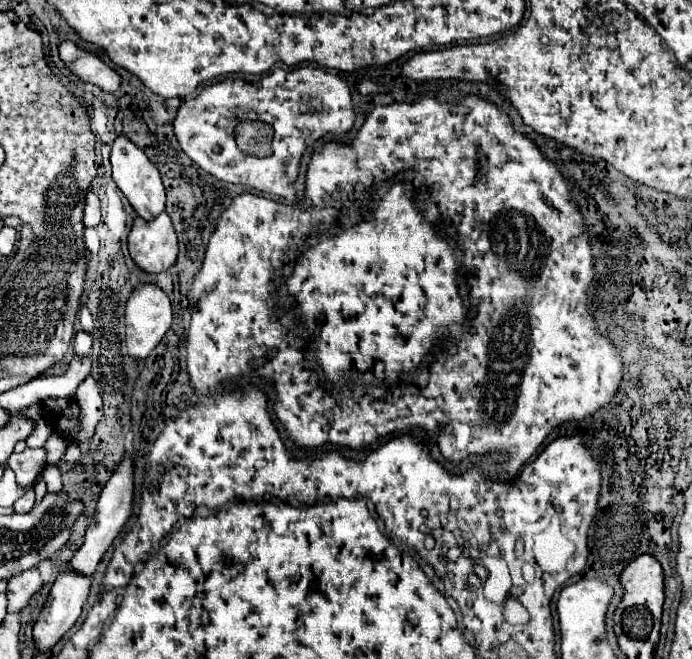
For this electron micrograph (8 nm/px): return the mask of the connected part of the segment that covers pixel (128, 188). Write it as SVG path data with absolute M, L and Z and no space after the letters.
M119 135L111 149L111 165L113 165L113 181L123 191L123 195L129 199L135 213L147 221L155 219L165 209L165 189L161 183L159 169L149 161L145 151L139 149L125 135Z

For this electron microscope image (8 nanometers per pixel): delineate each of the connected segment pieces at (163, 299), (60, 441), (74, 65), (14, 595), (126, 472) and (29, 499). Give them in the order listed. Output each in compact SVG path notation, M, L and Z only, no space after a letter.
M143 283L137 289L133 289L125 307L125 323L127 323L125 343L127 343L129 355L133 359L145 359L163 339L163 335L171 327L171 321L173 321L171 301L161 287L157 287L155 283Z
M51 433L51 437L47 439L47 443L45 443L45 447L49 449L47 451L47 465L51 465L51 463L59 463L59 459L63 457L63 453L65 453L65 449L67 449L67 441L59 435L59 433Z
M65 39L59 45L59 57L83 81L95 83L103 91L109 91L109 93L115 93L119 89L119 83L121 83L119 73L113 71L107 63L103 63L101 57L97 57L97 55L85 51L85 49L81 49L77 43Z
M29 569L29 571L23 571L21 575L11 577L7 585L7 599L9 599L7 611L19 613L31 601L31 597L41 589L41 585L43 581L37 569Z
M131 457L129 459L123 459L113 475L109 477L109 481L105 483L101 495L99 495L99 503L97 503L97 511L95 511L95 519L89 523L87 527L87 533L85 533L85 543L81 545L81 549L73 555L73 559L69 561L69 567L73 571L81 571L85 575L91 575L101 557L105 555L105 551L109 549L109 545L113 543L113 539L119 535L119 531L123 529L123 525L131 519L133 515L133 493L135 493L135 485L133 485L133 461Z
M29 487L25 491L25 495L15 501L13 507L15 507L15 513L27 513L27 511L31 511L33 505L35 505L35 493L33 493L33 487Z

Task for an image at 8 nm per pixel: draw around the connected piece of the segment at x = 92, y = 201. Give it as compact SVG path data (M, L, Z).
M91 193L87 197L87 203L85 203L85 217L83 217L83 223L85 227L97 227L101 221L101 209L99 209L99 197L95 193Z

